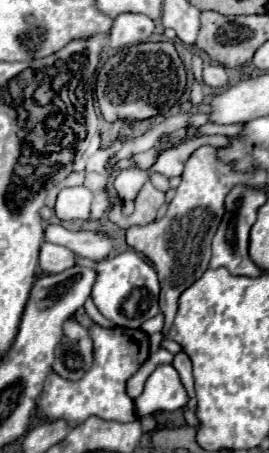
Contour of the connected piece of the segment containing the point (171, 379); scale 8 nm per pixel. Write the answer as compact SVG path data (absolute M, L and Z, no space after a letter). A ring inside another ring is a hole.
M160 365L146 381L144 393L136 399L136 413L148 417L154 411L178 411L190 401L178 371L172 365Z

